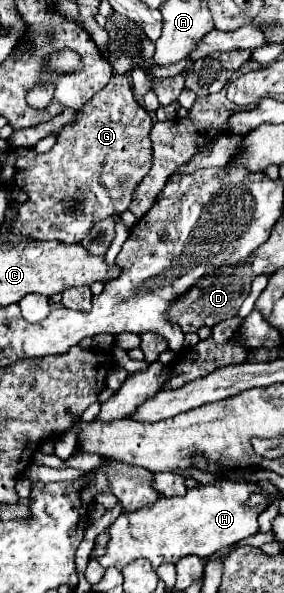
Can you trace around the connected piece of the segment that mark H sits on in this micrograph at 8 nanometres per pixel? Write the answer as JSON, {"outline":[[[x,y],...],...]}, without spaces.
{"outline":[[[221,479],[215,485],[201,485],[189,489],[185,497],[161,497],[153,509],[139,509],[119,515],[109,527],[109,541],[105,543],[105,555],[97,561],[103,567],[117,567],[119,571],[135,559],[149,559],[153,569],[163,563],[177,563],[181,557],[199,555],[211,557],[213,553],[235,545],[237,541],[257,533],[257,515],[261,507],[245,507],[243,501],[249,493],[257,491],[255,483]]]}

